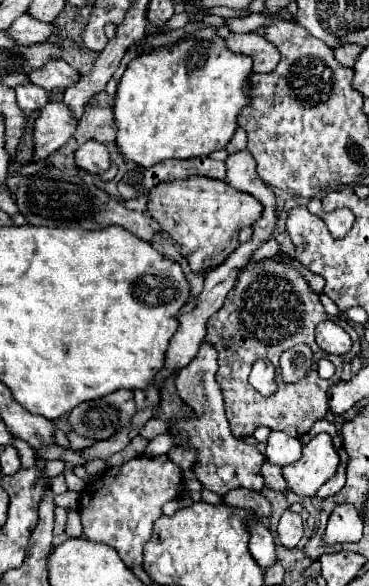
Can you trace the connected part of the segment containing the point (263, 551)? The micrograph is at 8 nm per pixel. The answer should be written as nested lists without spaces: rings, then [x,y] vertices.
[[[262,522],[252,524],[250,530],[252,530],[250,554],[254,556],[254,560],[258,562],[258,566],[262,570],[268,570],[276,562],[276,544],[274,544],[274,538],[272,538],[270,530],[266,528],[266,524],[262,524]]]

